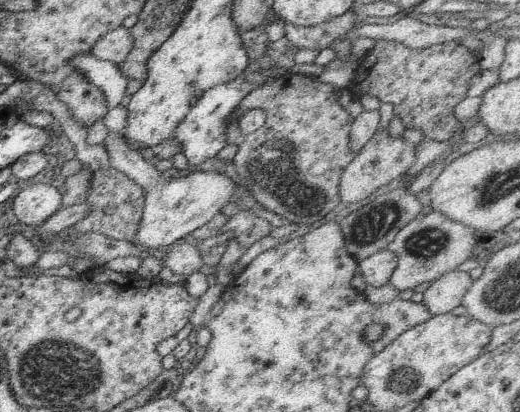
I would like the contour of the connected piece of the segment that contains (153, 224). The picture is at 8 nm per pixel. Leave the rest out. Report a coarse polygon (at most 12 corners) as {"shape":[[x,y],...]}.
{"shape":[[122,144],[112,168],[143,189],[133,243],[166,250],[232,211],[238,182],[219,172],[167,178]]}

